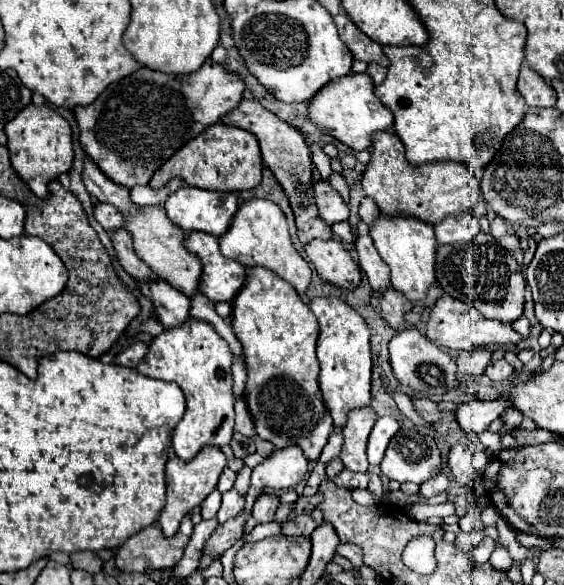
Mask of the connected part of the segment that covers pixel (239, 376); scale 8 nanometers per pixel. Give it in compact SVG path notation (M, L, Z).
M239 356L233 362L233 394L241 396L243 388L245 388L245 362L243 362L243 356Z

